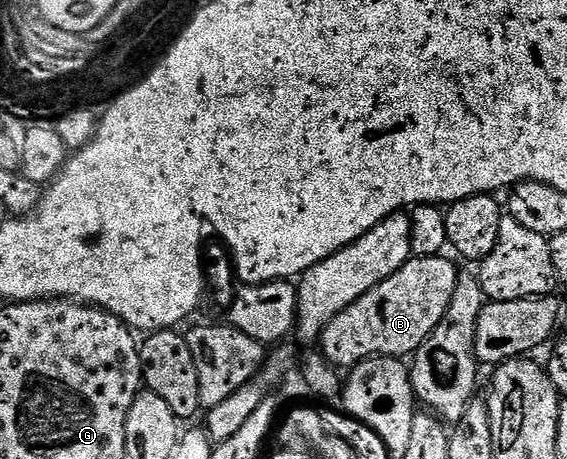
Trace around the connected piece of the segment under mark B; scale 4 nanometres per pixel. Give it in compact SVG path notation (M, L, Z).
M446 255L411 256L400 271L360 295L356 303L344 307L344 311L324 327L320 338L321 356L335 369L349 371L370 357L406 359L417 353L440 319L444 319L448 303L452 303L452 291L456 291L460 269L448 258Z

